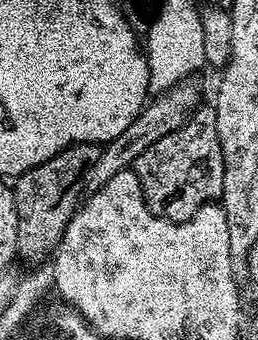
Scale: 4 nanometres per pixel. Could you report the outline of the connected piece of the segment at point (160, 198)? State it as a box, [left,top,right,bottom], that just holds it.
[133,106,227,224]

